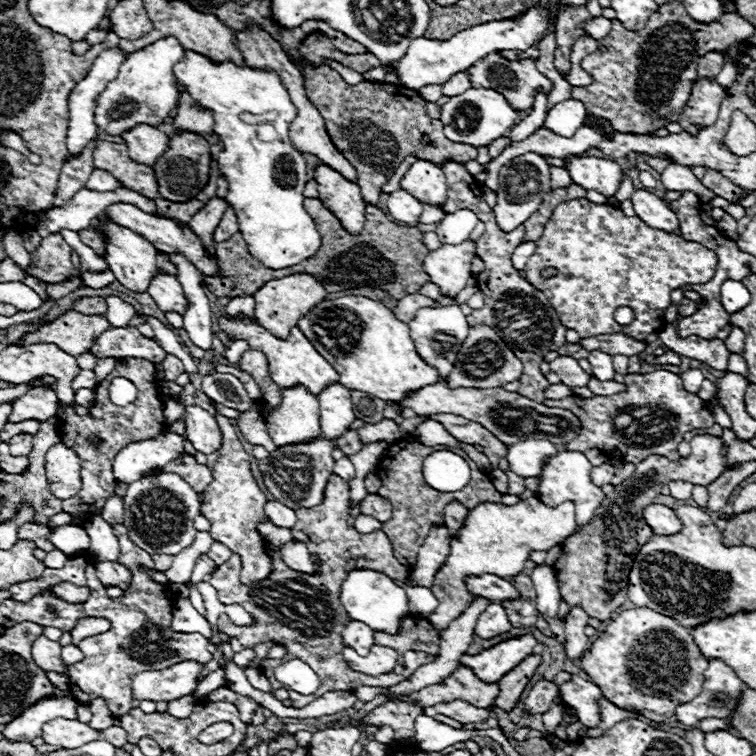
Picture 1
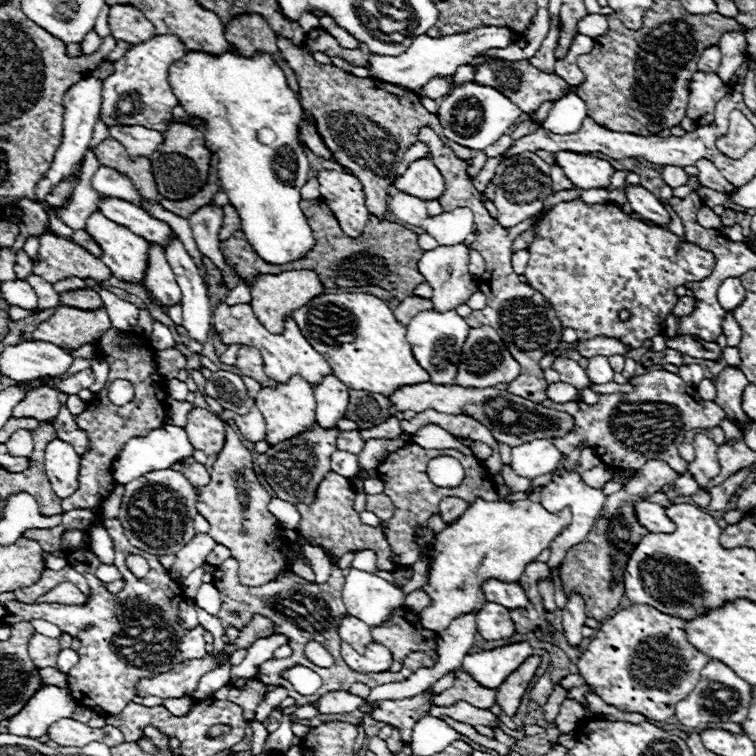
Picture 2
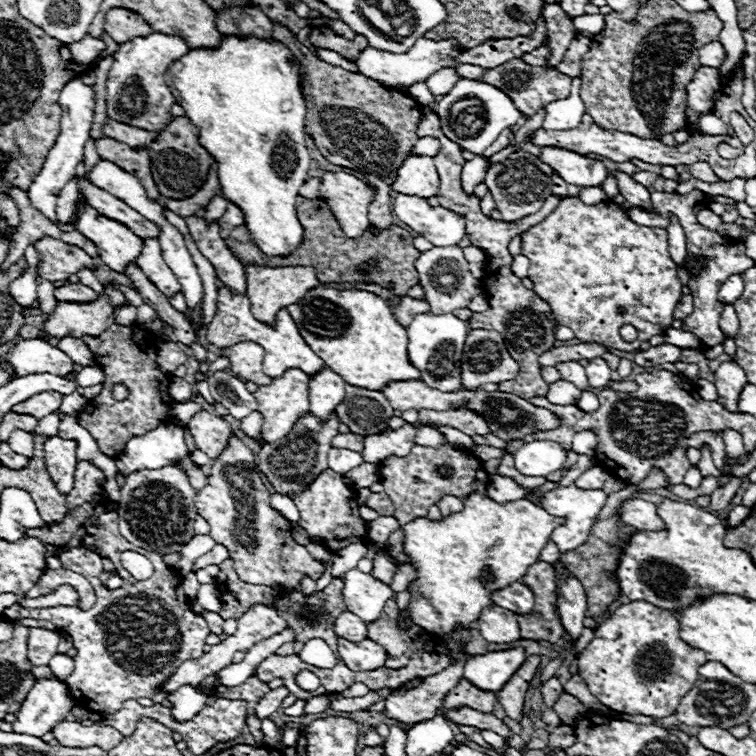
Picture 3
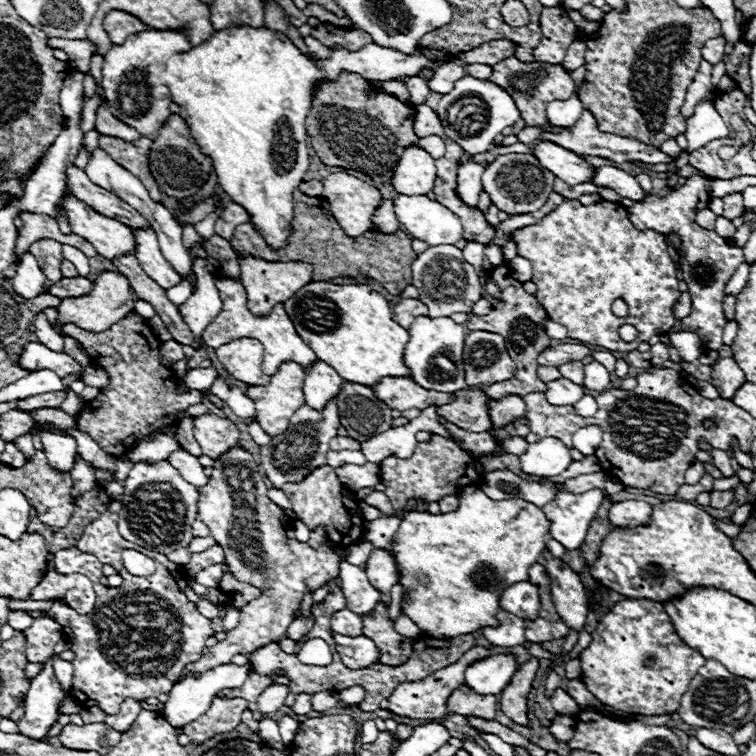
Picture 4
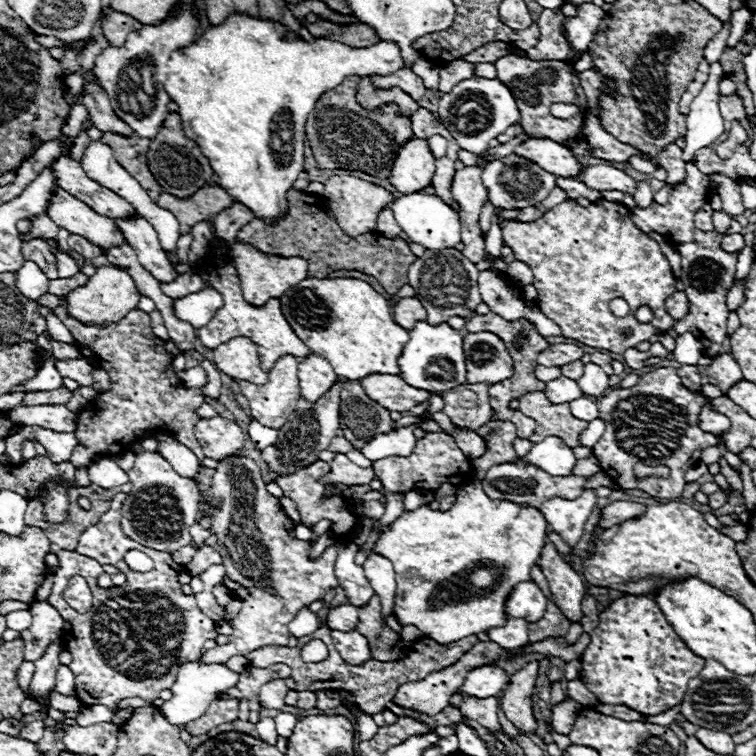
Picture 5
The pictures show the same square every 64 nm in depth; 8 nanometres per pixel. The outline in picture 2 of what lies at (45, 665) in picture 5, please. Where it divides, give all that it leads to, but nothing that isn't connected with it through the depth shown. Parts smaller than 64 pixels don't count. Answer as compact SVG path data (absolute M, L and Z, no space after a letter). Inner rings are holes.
M44 684L30 702L10 718L8 732L16 736L40 738L48 732L48 726L56 722L56 718L70 718L76 708L76 700L64 688Z

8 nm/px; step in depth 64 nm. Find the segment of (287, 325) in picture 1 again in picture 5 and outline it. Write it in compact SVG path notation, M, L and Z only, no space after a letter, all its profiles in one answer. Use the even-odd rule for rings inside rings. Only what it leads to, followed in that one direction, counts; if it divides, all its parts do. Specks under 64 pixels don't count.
M232 242L230 244L230 256L236 266L236 272L240 274L240 286L244 290L244 298L250 304L262 306L266 304L268 298L280 298L282 292L290 286L296 286L300 280L306 278L308 262L304 258L284 258L284 256L272 256L272 254L260 254L254 246L242 244L242 242Z

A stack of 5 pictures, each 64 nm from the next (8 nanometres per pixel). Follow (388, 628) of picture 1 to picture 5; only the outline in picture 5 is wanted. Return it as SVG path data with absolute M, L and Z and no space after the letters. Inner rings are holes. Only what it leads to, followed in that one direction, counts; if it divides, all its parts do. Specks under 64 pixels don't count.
M344 542L344 544L336 544L336 548L338 548L338 556L336 556L338 584L344 590L344 596L348 598L348 602L360 608L360 606L368 604L368 600L374 596L374 590L372 590L368 578L364 576L362 566L358 566L354 562L356 544Z

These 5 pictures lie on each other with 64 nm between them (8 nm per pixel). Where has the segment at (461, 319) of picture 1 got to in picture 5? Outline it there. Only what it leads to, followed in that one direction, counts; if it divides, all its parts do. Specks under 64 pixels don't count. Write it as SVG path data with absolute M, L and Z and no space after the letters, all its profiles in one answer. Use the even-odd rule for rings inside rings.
M420 320L410 330L410 340L406 342L400 358L400 376L410 386L416 386L420 390L428 392L446 392L456 388L458 384L466 382L466 362L462 352L462 334L452 330L448 324L430 326L428 322Z

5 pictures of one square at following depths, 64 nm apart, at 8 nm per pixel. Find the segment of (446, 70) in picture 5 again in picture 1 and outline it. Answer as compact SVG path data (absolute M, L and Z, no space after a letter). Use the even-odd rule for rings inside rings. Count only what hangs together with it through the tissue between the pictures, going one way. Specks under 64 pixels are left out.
M424 86L418 90L418 94L426 100L426 102L436 102L442 96L442 86Z

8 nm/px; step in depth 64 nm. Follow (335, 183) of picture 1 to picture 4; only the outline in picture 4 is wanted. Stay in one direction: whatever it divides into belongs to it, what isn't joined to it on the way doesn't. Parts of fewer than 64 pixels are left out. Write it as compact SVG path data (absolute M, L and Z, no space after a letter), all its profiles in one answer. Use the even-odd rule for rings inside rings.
M330 174L322 184L322 196L328 202L332 216L350 238L374 228L372 214L382 202L378 188L348 174Z

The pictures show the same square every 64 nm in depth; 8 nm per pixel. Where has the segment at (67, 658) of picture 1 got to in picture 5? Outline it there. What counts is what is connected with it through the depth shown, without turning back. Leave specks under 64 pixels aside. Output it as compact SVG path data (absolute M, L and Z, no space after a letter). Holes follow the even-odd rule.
M60 666L56 672L56 692L62 696L76 696L76 684L74 674L68 666Z

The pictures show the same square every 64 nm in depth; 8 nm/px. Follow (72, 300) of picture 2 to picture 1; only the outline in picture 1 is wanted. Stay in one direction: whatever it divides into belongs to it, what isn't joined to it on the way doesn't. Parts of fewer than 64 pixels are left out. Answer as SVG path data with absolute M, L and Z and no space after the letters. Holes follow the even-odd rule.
M82 296L76 298L72 304L74 310L80 310L82 314L106 314L106 302L100 296Z

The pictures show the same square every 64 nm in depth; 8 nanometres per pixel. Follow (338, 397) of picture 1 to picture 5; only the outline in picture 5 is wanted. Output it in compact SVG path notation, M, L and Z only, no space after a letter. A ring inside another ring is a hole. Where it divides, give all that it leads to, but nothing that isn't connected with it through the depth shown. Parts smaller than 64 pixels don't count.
M312 352L308 358L298 362L298 380L302 396L314 402L336 382L336 372L324 358Z

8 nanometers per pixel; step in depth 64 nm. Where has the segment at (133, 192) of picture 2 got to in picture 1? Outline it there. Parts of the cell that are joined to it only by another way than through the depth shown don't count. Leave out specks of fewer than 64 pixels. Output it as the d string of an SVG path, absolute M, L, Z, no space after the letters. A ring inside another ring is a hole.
M94 170L86 182L88 188L92 190L98 190L98 192L112 192L116 188L124 188L120 186L120 182L116 182L116 178L104 170Z

